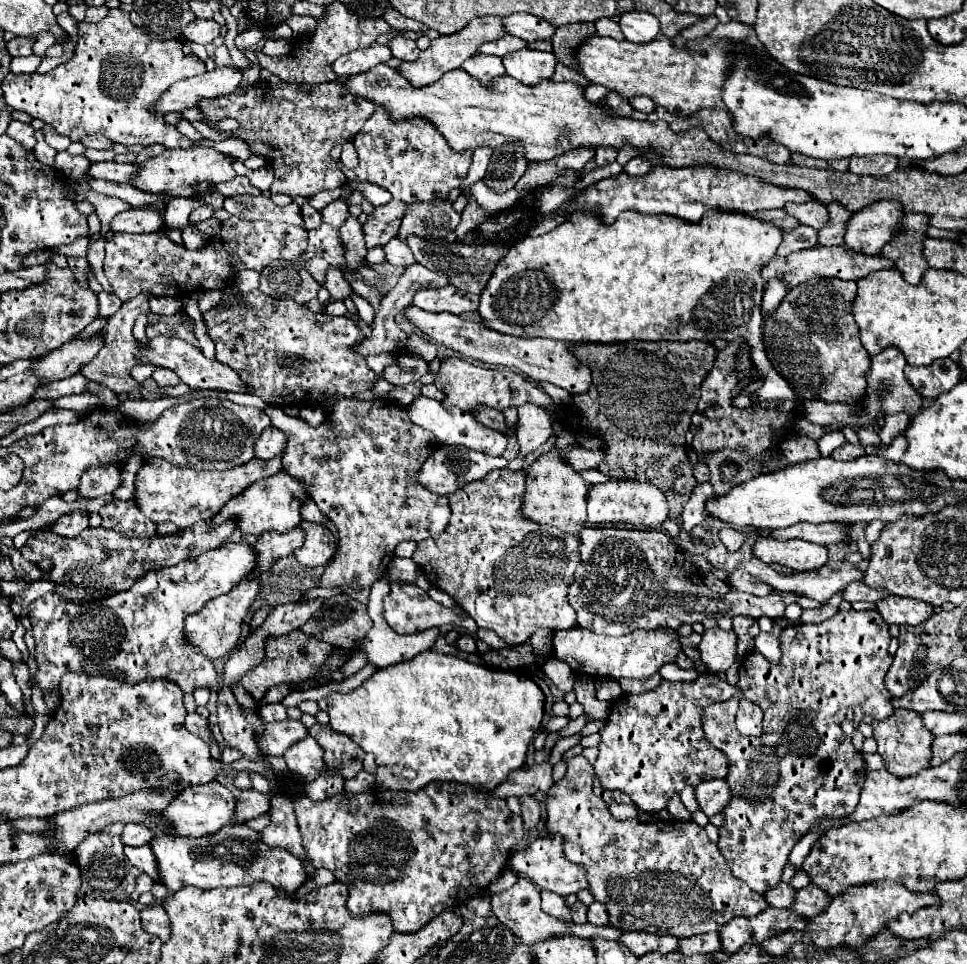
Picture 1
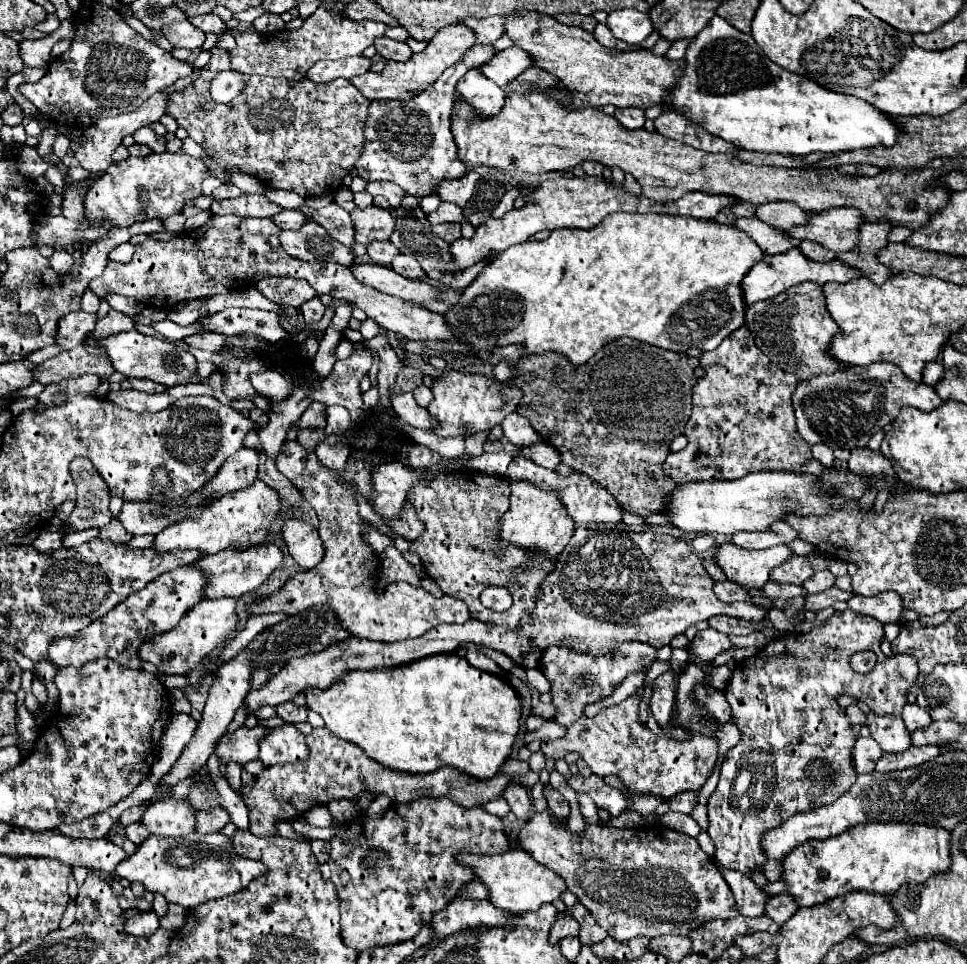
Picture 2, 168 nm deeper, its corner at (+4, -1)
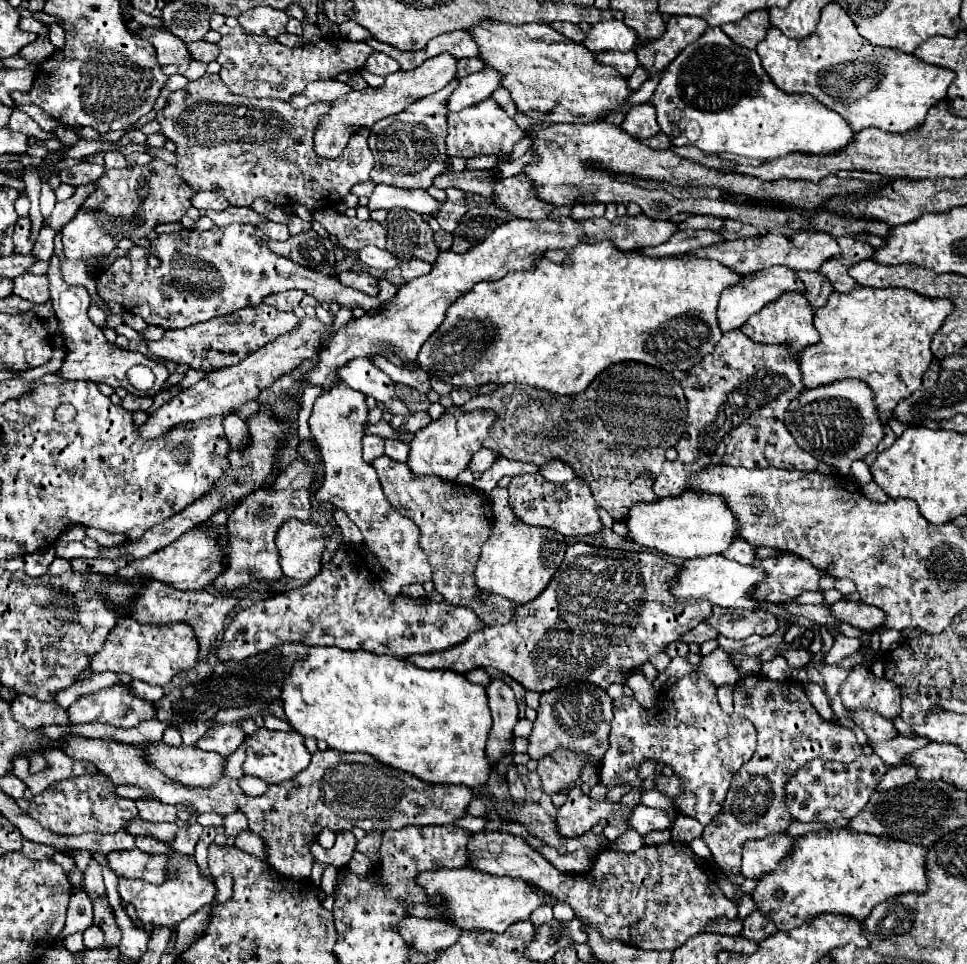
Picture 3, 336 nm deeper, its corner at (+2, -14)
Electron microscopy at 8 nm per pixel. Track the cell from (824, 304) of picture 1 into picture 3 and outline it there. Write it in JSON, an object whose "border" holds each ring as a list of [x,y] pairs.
{"border":[[[788,292],[780,300],[764,306],[756,316],[748,318],[740,330],[750,340],[754,340],[758,344],[782,344],[782,346],[786,346],[788,352],[794,356],[794,360],[800,362],[800,352],[804,352],[806,346],[816,344],[816,340],[820,338],[814,324],[812,324],[812,318],[814,318],[814,310],[808,304],[808,300],[802,294]]]}

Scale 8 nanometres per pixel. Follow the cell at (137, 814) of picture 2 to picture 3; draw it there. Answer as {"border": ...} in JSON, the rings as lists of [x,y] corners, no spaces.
{"border":[[[136,800],[138,816],[148,822],[178,822],[176,806],[162,804],[160,800]]]}

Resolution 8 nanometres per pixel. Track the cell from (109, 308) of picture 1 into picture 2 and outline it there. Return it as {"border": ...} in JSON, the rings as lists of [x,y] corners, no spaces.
{"border":[[[84,311],[68,313],[66,319],[62,319],[58,325],[56,345],[60,345],[62,349],[74,349],[76,345],[80,345],[82,335],[86,335],[86,331],[94,331],[94,325],[96,325],[94,313]]]}

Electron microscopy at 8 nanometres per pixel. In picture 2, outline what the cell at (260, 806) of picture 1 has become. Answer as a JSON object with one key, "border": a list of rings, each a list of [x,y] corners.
{"border":[[[220,807],[196,811],[196,831],[198,833],[216,833],[220,831],[230,819],[226,817],[226,811]]]}

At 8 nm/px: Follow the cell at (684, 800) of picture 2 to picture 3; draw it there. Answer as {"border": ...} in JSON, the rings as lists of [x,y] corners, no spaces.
{"border":[[[638,804],[628,818],[628,824],[638,834],[646,836],[652,830],[670,830],[674,826],[674,818],[666,810],[658,810],[658,808]]]}

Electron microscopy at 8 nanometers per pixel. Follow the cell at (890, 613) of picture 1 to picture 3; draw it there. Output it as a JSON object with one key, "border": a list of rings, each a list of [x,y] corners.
{"border":[[[850,600],[836,602],[832,606],[832,612],[838,620],[848,622],[860,630],[874,632],[884,626],[884,612],[876,606],[866,606],[862,602],[850,602]]]}

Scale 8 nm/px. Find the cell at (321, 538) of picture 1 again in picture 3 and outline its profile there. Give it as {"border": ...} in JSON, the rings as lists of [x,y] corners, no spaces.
{"border":[[[288,520],[276,534],[276,546],[284,576],[308,582],[320,572],[324,534],[312,520]]]}

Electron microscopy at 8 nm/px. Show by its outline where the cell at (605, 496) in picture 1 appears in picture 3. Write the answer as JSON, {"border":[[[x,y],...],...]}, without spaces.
{"border":[[[522,474],[512,478],[508,492],[510,492],[510,506],[514,508],[516,516],[526,524],[552,528],[566,538],[596,534],[604,528],[598,514],[598,504],[588,484],[580,478],[574,478],[566,484],[554,484],[548,482],[542,474]]]}

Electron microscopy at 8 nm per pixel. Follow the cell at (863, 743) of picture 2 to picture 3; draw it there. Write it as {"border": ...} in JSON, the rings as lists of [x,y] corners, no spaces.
{"border":[[[860,754],[852,764],[824,762],[820,758],[810,760],[786,784],[788,810],[792,818],[800,822],[830,822],[838,818],[852,818],[866,806],[870,794],[886,770],[888,766],[876,754]]]}

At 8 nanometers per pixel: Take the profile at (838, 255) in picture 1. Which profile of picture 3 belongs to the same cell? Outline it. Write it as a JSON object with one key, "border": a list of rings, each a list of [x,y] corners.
{"border":[[[772,266],[772,268],[760,270],[760,272],[748,274],[736,286],[730,286],[730,288],[726,288],[722,292],[722,298],[720,298],[720,304],[718,304],[718,322],[720,322],[720,328],[724,332],[738,330],[750,316],[760,312],[760,308],[764,308],[764,304],[770,304],[772,300],[778,300],[784,292],[804,294],[804,282],[790,268]]]}

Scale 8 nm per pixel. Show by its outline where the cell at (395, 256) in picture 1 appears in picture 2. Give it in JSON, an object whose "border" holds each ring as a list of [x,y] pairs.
{"border":[[[374,241],[374,243],[368,243],[366,249],[368,249],[368,255],[372,257],[372,261],[378,265],[390,265],[394,255],[398,255],[398,249],[390,241],[384,241],[384,243]]]}

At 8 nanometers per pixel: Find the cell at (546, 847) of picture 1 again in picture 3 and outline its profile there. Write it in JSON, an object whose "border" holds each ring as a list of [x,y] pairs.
{"border":[[[464,866],[464,868],[440,868],[434,872],[422,872],[418,876],[420,886],[428,894],[442,894],[444,902],[448,904],[448,914],[452,922],[456,922],[464,930],[492,930],[492,932],[504,932],[510,924],[520,920],[530,920],[530,914],[546,904],[544,898],[538,894],[538,890],[516,878],[506,876],[492,876],[486,872],[476,872],[476,868]]]}

